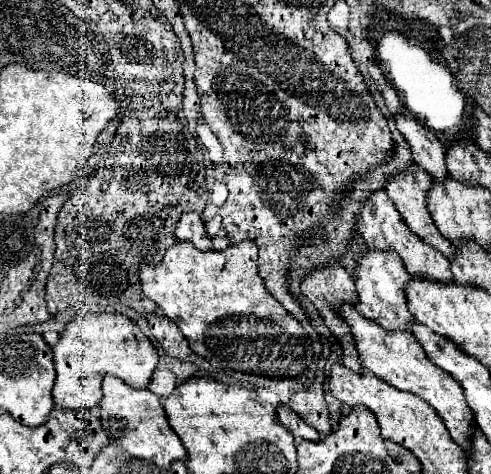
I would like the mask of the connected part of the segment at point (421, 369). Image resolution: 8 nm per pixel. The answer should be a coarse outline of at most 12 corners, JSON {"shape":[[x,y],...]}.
{"shape":[[340,306],[362,366],[424,398],[466,448],[460,384],[410,332]]}

